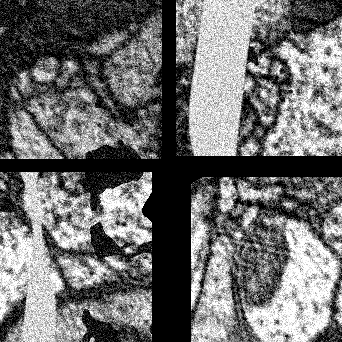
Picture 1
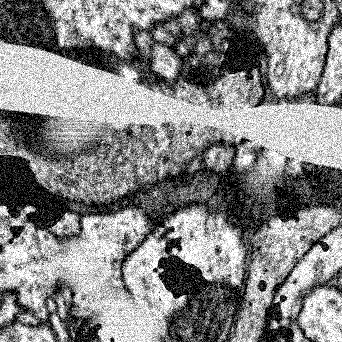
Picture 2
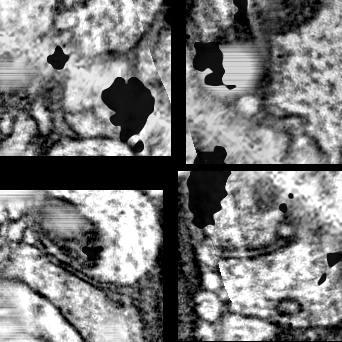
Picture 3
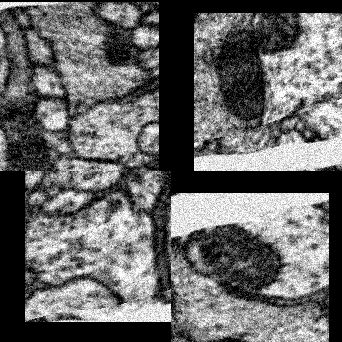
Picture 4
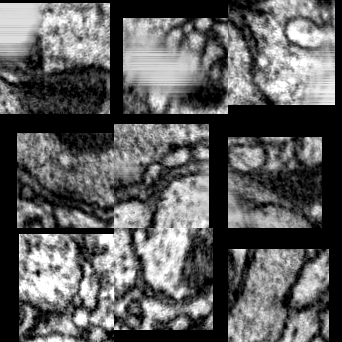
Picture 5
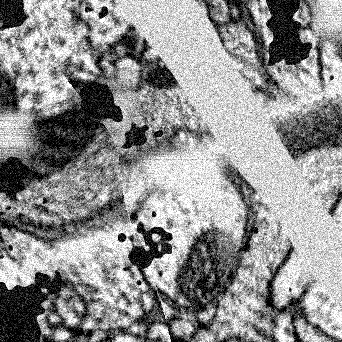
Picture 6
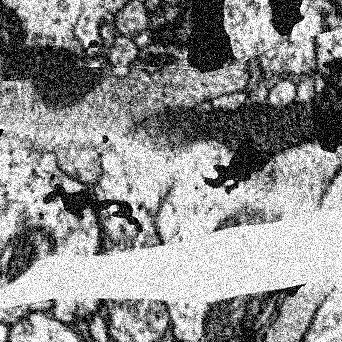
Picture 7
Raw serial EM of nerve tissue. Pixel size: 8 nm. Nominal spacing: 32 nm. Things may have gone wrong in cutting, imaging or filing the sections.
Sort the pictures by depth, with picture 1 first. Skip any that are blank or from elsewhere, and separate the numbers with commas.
1, 7, 3, 2, 6, 4, 5

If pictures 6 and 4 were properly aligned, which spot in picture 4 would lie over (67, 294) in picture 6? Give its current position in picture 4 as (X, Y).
(76, 202)

